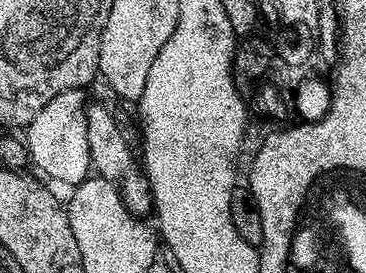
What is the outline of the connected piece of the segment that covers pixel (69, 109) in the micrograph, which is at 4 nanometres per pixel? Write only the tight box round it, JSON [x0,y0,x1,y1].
[25,88,92,188]

